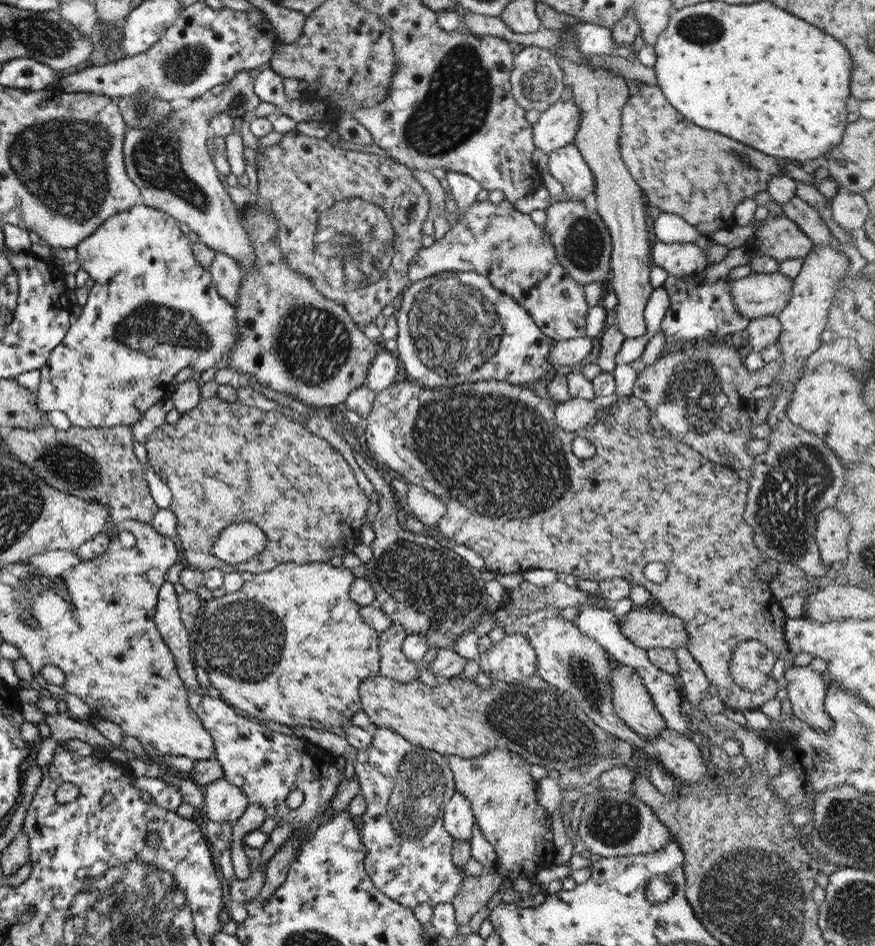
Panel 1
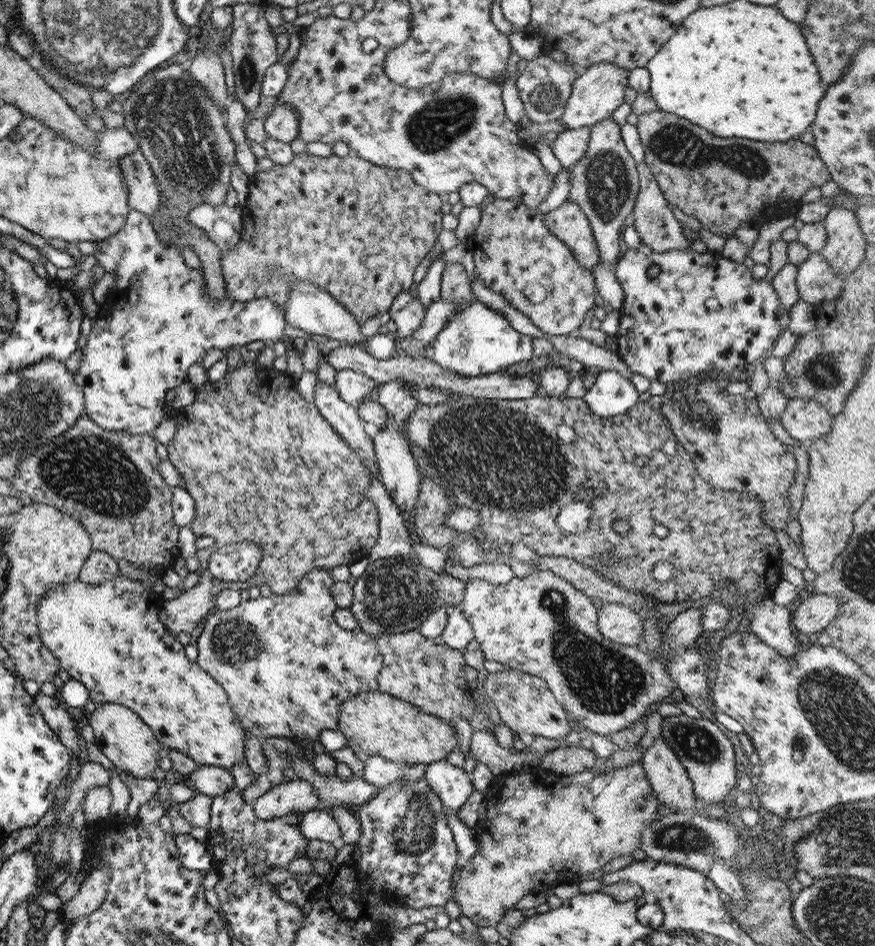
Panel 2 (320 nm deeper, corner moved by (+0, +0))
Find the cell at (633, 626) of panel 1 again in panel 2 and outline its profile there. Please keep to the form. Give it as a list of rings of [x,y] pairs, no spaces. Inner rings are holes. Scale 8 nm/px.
[[[604,603],[597,611],[596,625],[598,634],[608,641],[640,647],[642,622],[631,608],[615,603]]]

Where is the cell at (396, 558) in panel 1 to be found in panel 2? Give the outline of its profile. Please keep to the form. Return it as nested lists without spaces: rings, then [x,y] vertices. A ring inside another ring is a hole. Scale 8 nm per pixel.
[[[392,556],[391,558],[380,558],[369,561],[368,566],[361,576],[359,576],[352,586],[352,601],[348,606],[354,619],[357,621],[358,629],[372,637],[379,637],[382,634],[393,634],[417,629],[422,620],[435,609],[448,611],[453,606],[458,606],[463,598],[465,582],[451,575],[447,575],[445,570],[441,574],[435,574],[420,564],[415,565],[408,559]]]

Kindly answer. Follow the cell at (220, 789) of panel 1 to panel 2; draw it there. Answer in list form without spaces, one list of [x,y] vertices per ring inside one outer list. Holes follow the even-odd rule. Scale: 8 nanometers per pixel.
[[[198,766],[187,777],[197,793],[215,798],[234,787],[234,779],[229,770],[217,766]]]

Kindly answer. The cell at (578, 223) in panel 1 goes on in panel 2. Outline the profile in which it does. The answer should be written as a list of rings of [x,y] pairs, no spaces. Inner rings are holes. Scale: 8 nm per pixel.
[[[563,201],[557,208],[542,214],[542,223],[555,235],[565,246],[571,249],[575,260],[592,274],[592,266],[600,262],[598,248],[594,241],[587,217],[574,202]]]

